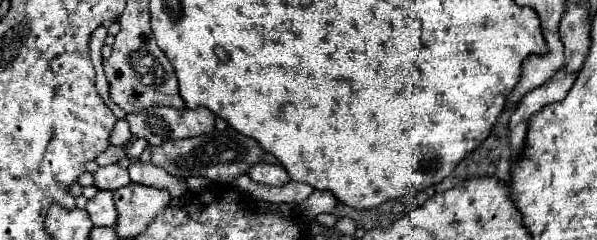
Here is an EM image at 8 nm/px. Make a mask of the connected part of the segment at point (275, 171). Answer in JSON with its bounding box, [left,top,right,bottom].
[248,162,290,186]

